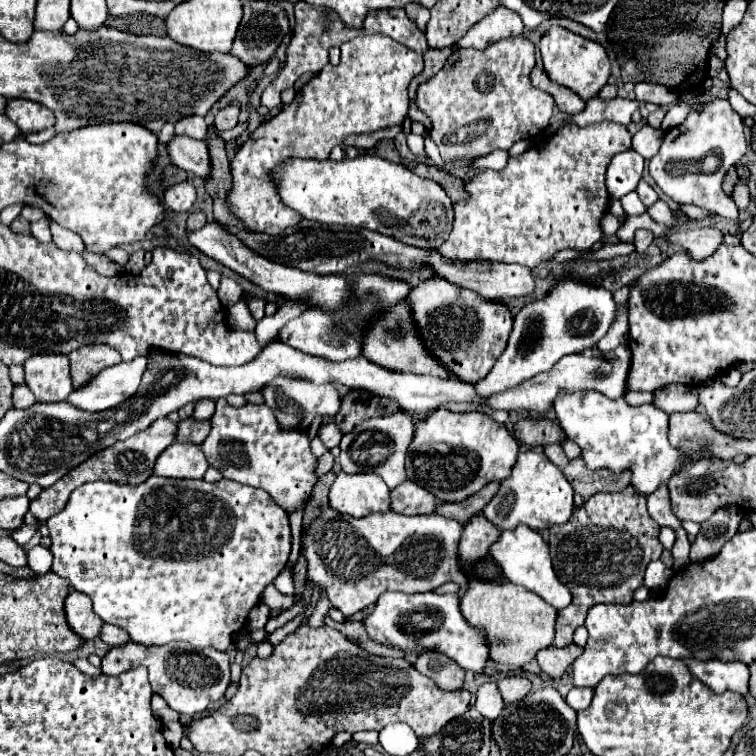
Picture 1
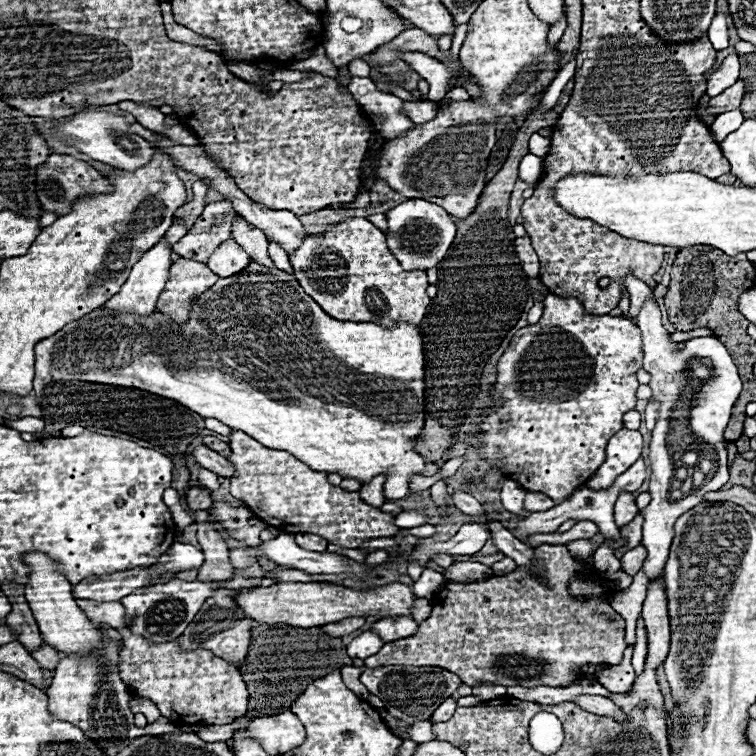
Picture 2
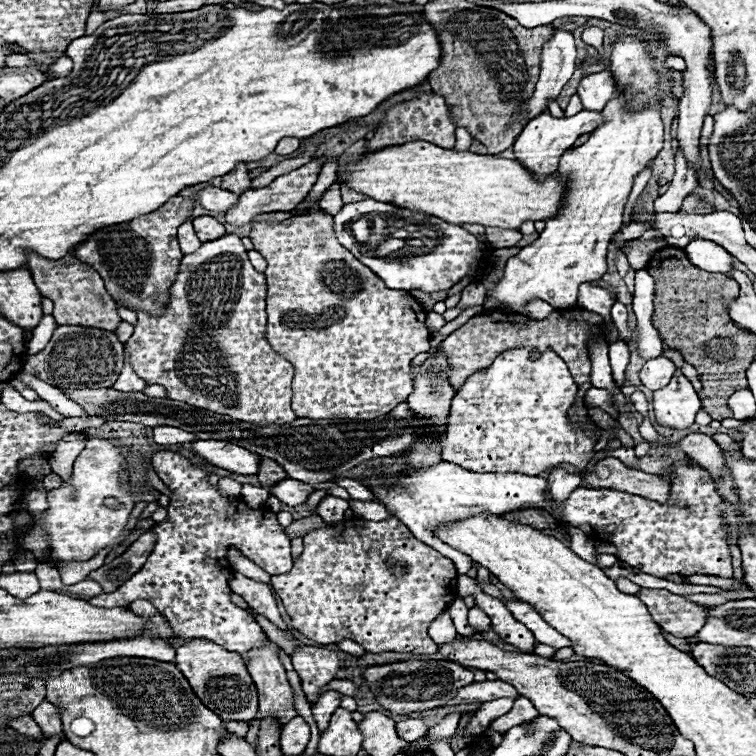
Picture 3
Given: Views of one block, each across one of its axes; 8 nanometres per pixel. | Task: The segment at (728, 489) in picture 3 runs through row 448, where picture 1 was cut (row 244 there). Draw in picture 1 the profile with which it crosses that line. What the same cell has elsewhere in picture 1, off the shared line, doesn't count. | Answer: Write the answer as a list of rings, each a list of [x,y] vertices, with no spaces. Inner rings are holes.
[[[688,228],[688,230],[674,230],[672,234],[668,234],[668,238],[673,243],[684,246],[692,258],[700,260],[710,256],[720,244],[724,234],[718,228]]]

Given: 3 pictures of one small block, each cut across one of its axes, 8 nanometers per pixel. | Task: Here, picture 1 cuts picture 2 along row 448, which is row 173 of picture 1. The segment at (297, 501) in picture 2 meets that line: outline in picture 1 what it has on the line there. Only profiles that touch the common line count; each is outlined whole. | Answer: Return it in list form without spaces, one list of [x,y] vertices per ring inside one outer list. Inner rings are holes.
[[[358,34],[356,38],[342,44],[340,64],[332,66],[326,64],[298,94],[290,104],[284,104],[280,114],[276,114],[270,122],[258,126],[236,156],[230,162],[234,188],[228,196],[228,208],[252,230],[266,232],[266,234],[282,234],[286,228],[298,224],[302,216],[298,216],[292,208],[282,204],[276,180],[272,180],[272,172],[284,164],[288,158],[312,158],[312,160],[328,160],[330,150],[336,144],[342,144],[350,134],[368,134],[380,128],[390,128],[402,124],[408,114],[408,86],[414,76],[424,70],[424,60],[420,54],[410,50],[408,46],[392,40],[384,34]]]

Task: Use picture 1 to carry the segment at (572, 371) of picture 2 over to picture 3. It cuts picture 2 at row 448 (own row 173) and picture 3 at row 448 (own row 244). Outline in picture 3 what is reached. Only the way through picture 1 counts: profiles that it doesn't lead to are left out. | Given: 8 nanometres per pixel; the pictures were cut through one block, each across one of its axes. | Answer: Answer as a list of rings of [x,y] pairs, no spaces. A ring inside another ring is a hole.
[[[512,348],[502,352],[490,368],[470,376],[460,392],[456,392],[448,418],[448,432],[442,444],[442,460],[460,464],[470,472],[520,472],[542,474],[560,464],[574,464],[580,472],[588,466],[594,444],[584,430],[568,420],[568,410],[576,398],[576,384],[564,360],[554,352],[538,352],[536,348]]]

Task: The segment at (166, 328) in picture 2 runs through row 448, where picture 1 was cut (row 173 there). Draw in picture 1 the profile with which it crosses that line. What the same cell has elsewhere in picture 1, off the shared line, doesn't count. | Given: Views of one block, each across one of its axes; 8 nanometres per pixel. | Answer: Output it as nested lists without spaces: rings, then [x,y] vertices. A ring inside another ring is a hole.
[[[376,154],[356,156],[354,160],[344,158],[340,162],[334,160],[288,160],[278,168],[274,174],[278,182],[280,198],[286,206],[296,210],[302,218],[308,220],[320,220],[324,224],[342,224],[342,226],[356,226],[356,228],[368,228],[372,232],[380,232],[384,236],[392,236],[398,242],[416,246],[416,248],[428,248],[434,250],[448,238],[454,222],[454,210],[452,200],[444,192],[440,184],[428,178],[420,178],[410,168],[402,164],[388,162]]]

